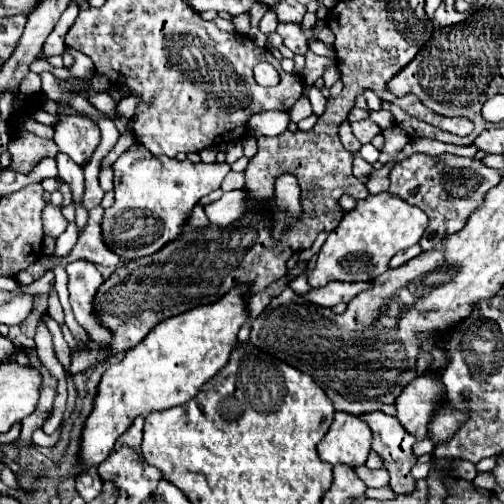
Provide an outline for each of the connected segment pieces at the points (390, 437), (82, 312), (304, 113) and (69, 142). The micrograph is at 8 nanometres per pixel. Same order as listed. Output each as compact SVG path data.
M370 412L360 416L372 430L372 450L384 460L384 468L390 472L390 488L394 492L412 492L414 478L408 476L416 464L412 454L414 434L408 434L400 422L384 412Z
M88 260L70 262L66 266L66 272L68 272L70 304L72 304L72 310L74 310L78 324L84 330L88 330L88 334L100 346L106 346L106 342L110 340L112 334L108 334L108 330L100 324L100 320L96 318L96 312L94 312L94 304L92 304L98 286L104 282L102 274L98 272L96 264L88 262Z
M301 97L289 110L291 121L298 123L313 113L311 104L306 97Z
M60 116L60 122L52 128L58 150L68 154L76 164L86 162L100 142L100 130L88 116Z

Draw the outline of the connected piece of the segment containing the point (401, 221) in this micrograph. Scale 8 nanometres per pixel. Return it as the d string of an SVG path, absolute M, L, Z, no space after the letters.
M388 192L370 194L368 198L358 200L356 208L346 212L338 228L328 234L318 252L316 270L308 274L308 284L312 288L320 288L330 280L370 282L388 270L388 262L396 252L418 244L426 226L428 218L420 208L408 206L408 202Z

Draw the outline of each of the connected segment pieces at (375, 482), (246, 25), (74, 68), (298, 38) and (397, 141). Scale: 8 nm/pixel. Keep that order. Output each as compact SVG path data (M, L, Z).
M360 466L360 468L354 468L358 478L364 480L366 486L374 486L374 488L380 488L380 486L388 486L388 472L384 468L380 470L370 470L366 466Z
M242 13L238 16L234 16L233 24L235 27L235 32L239 34L248 34L250 30L250 17L248 13Z
M65 47L65 51L74 57L74 64L68 68L68 70L76 77L91 77L94 72L94 65L92 60L84 55L82 52Z
M278 22L276 32L284 38L284 44L286 44L294 54L306 54L306 50L308 50L308 40L306 40L306 36L302 34L302 30L300 30L298 24L282 24L282 22Z
M390 126L386 132L386 144L382 148L382 152L388 152L388 154L396 154L404 148L406 144L406 134L398 128L398 126Z

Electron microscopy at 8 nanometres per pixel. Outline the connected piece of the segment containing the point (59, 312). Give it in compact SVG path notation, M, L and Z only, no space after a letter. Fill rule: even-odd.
M54 286L52 287L49 293L48 305L49 305L50 316L54 320L56 320L59 325L65 324L64 312L63 312L62 306L60 304L60 301Z

